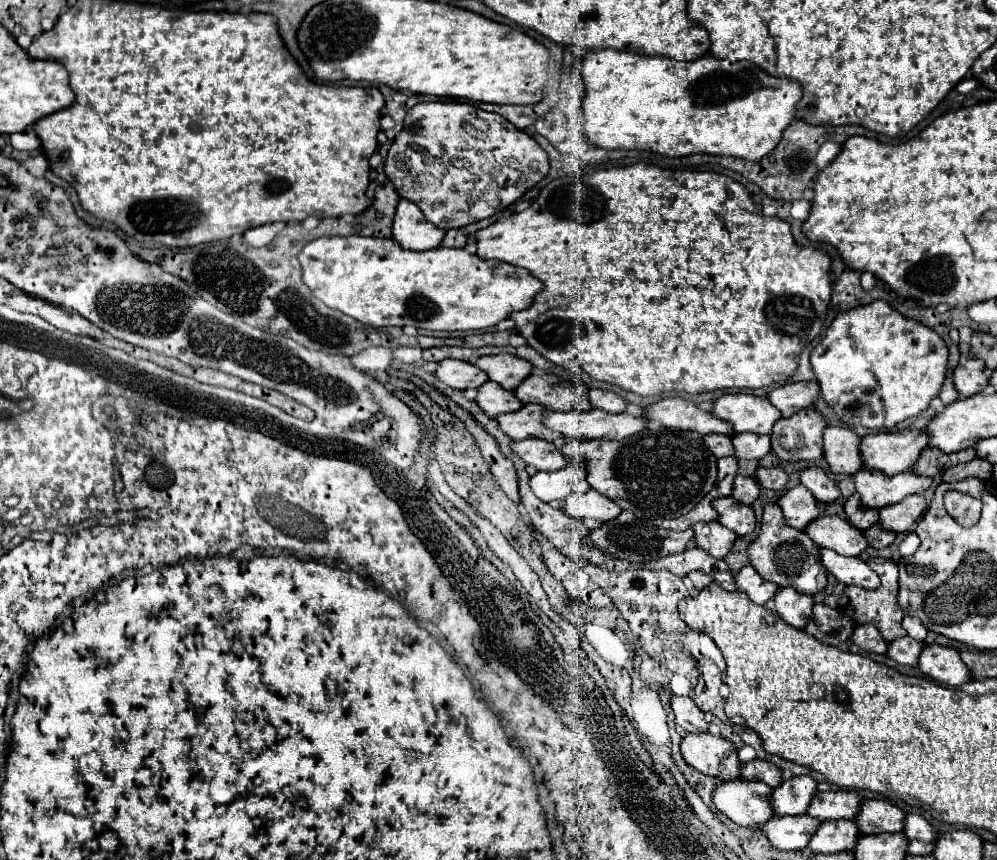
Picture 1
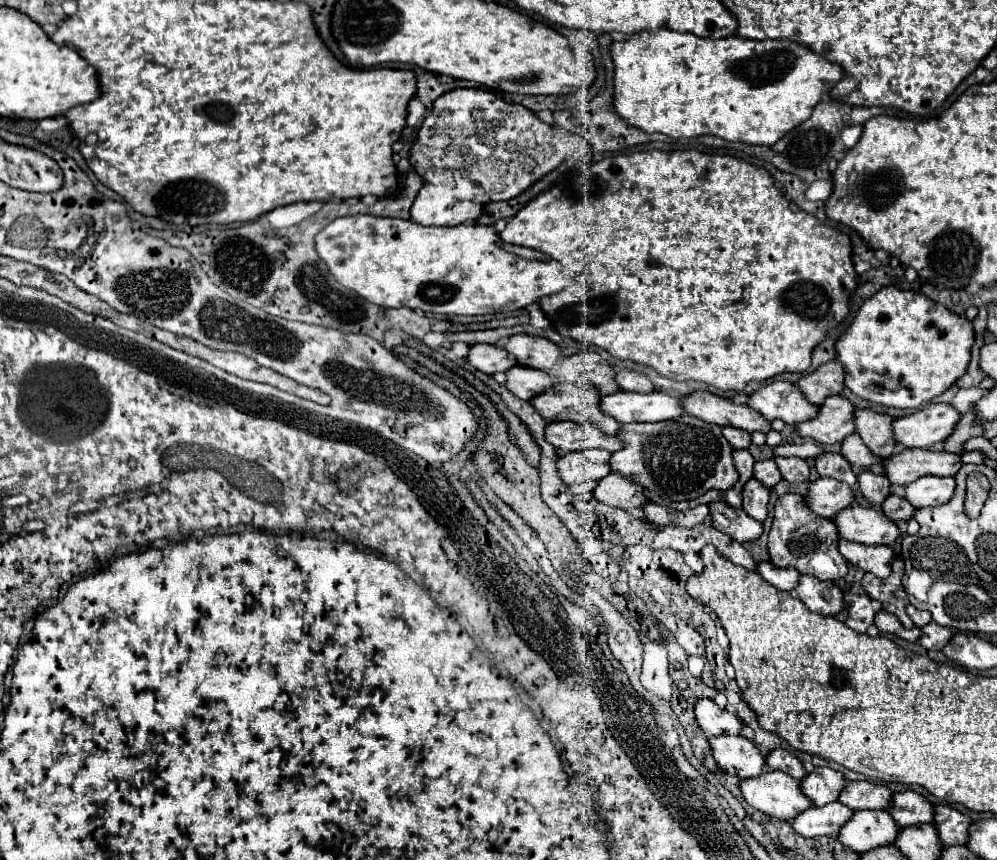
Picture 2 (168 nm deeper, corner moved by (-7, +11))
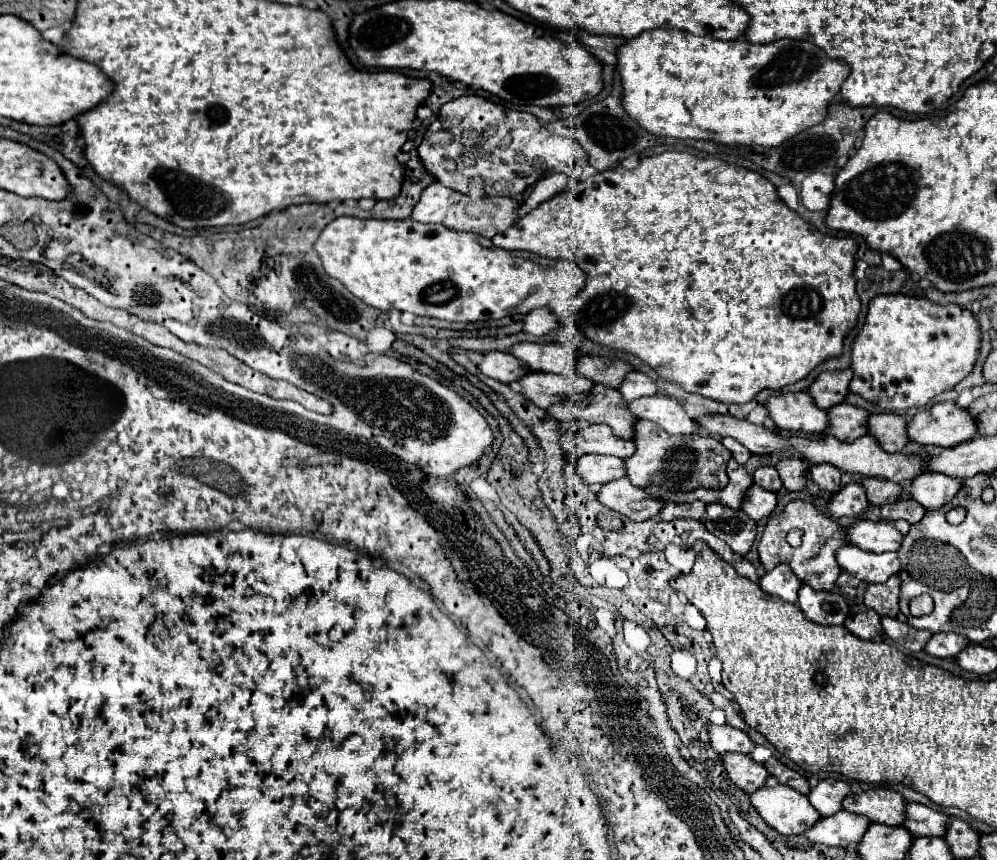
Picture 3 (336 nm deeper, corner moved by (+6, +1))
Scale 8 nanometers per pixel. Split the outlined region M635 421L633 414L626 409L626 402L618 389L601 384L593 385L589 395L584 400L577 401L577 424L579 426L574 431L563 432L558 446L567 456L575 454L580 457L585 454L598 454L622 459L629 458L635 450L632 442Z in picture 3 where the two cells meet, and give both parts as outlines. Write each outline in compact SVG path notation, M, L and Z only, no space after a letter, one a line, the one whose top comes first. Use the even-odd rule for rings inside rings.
M593 385L589 395L577 401L579 425L605 424L618 438L630 440L634 436L635 421L618 389Z
M605 424L579 425L574 431L563 432L558 446L567 456L598 454L617 458L629 458L634 454L632 439L618 438Z

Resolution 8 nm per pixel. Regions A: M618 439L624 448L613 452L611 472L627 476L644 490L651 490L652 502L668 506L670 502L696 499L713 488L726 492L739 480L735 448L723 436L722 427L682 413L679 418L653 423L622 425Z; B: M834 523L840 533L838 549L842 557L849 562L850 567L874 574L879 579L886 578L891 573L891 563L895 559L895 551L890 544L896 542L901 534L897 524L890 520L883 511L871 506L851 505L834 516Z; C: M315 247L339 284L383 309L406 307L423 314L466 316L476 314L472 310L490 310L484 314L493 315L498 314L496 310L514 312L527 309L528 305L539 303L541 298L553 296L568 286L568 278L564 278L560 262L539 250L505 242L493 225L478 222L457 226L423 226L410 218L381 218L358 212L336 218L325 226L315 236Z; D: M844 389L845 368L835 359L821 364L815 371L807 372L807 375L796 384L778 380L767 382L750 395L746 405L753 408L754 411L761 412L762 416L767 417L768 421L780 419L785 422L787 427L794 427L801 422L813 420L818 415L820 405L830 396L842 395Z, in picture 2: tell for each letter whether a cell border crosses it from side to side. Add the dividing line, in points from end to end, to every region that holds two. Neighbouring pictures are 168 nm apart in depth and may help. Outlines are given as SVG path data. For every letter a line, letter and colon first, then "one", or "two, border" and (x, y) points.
A: one
B: two, border (840, 537), (857, 543), (888, 545)
C: one
D: two, border (794, 385), (813, 403), (819, 405)

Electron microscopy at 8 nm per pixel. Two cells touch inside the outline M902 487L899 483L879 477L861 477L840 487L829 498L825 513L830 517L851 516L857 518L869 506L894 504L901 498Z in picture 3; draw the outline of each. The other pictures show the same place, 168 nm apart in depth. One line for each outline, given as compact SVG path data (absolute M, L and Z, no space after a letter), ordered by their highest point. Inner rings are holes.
M861 477L859 482L865 489L870 506L886 506L894 504L901 498L902 487L899 483L879 477Z
M853 479L852 483L840 487L829 498L825 513L830 517L841 518L851 516L857 518L870 506L865 489L859 480Z

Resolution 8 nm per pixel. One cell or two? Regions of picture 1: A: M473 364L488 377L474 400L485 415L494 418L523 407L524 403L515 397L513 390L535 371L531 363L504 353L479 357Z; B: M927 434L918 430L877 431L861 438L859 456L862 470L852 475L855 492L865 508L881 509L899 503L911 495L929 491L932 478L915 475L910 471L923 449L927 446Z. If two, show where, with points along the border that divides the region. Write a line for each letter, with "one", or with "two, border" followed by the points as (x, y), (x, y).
A: two, border (487, 380), (496, 382), (507, 390), (512, 391)
B: two, border (863, 468), (874, 470), (886, 476), (906, 470), (909, 471)

